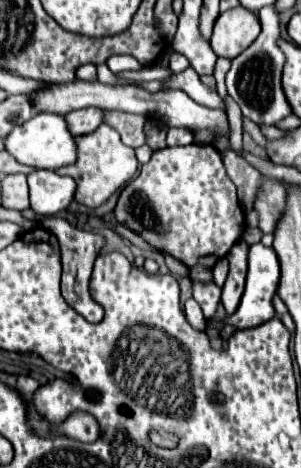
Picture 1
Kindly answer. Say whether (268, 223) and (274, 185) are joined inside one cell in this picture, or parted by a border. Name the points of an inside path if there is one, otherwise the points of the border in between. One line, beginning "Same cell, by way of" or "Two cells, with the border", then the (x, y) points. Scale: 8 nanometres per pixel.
Same cell, by way of (271, 204)

